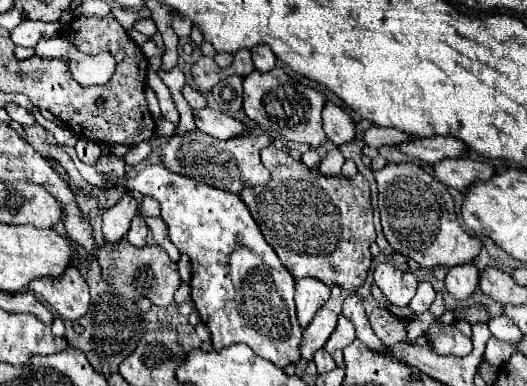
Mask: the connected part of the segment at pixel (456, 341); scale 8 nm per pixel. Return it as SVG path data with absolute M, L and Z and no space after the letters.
M437 293L431 309L429 309L435 317L433 325L429 327L429 341L435 349L435 353L443 353L443 355L455 355L455 357L463 357L467 353L471 353L473 345L471 345L471 339L467 335L463 335L459 329L455 329L455 325L443 325L441 323L441 313L445 311L445 305L443 305L443 295Z

